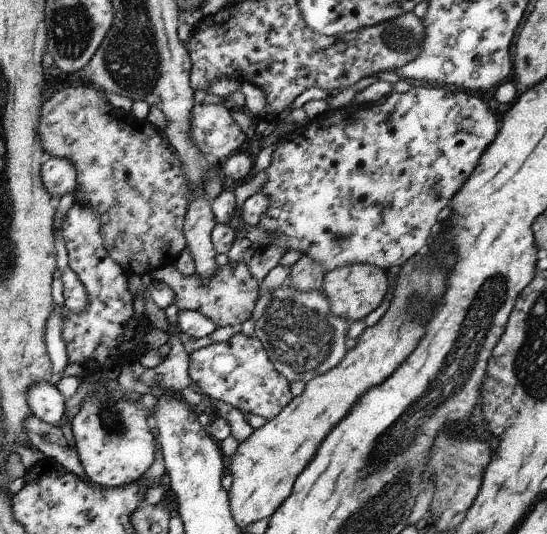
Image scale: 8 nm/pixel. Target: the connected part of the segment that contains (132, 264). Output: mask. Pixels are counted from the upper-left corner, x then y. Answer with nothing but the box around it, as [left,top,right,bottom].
[37,86,192,276]

